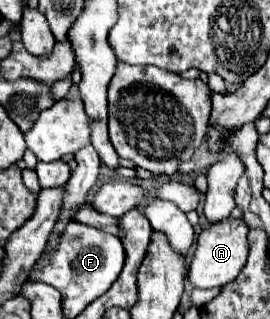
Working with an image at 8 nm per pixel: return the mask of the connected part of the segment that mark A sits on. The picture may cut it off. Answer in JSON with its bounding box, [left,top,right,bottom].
[190,218,248,288]

